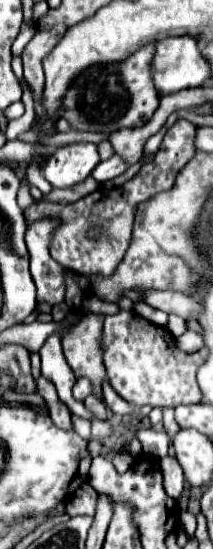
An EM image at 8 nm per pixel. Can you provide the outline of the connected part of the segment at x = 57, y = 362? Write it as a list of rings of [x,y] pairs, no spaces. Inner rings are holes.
[[[53,332],[43,348],[39,350],[39,356],[41,356],[41,374],[45,378],[49,378],[55,388],[57,388],[57,394],[59,394],[59,400],[77,416],[81,418],[87,418],[87,420],[93,420],[95,416],[85,408],[83,402],[75,402],[73,400],[72,388],[76,381],[74,372],[71,372],[65,356],[63,356],[63,350],[61,350],[61,332]]]

